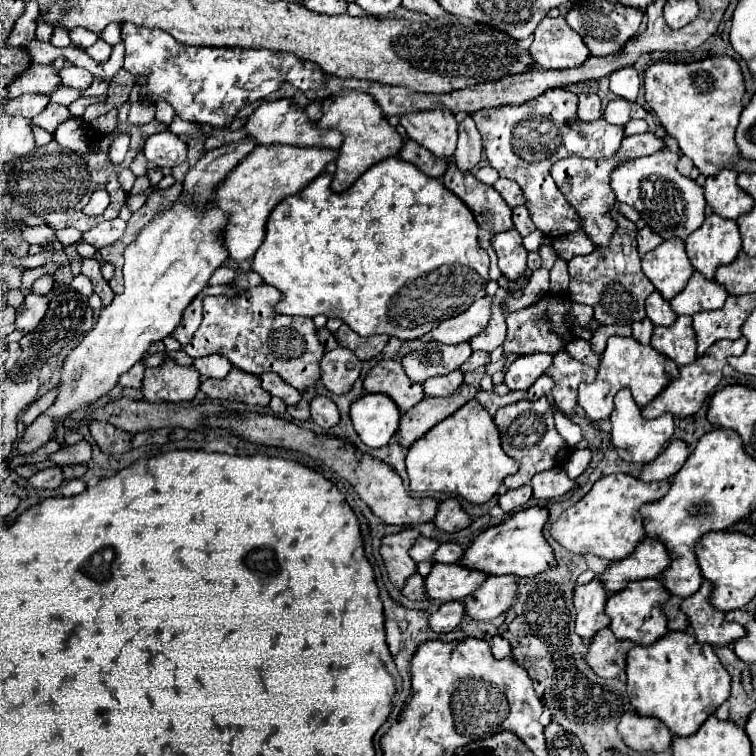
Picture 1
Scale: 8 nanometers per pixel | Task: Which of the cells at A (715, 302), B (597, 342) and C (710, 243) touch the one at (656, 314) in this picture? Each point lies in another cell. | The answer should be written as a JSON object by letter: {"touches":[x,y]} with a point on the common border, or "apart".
{"A":{"touches":[673,308]},"B":"apart","C":"apart"}

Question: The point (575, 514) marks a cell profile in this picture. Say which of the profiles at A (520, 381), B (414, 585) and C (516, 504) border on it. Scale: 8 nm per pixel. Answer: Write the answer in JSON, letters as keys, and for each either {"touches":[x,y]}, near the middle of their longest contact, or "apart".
{"A":"apart","B":"apart","C":"apart"}

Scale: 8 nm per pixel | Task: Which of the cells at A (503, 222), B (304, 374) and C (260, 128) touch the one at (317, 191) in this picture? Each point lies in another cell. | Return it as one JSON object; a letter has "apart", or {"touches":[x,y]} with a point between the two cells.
{"A":{"touches":[461,201]},"B":{"touches":[281,300]},"C":"apart"}

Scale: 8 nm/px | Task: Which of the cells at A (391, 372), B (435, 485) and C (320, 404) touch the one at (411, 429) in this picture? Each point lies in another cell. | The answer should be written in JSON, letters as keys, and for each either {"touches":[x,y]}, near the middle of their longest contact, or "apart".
{"A":{"touches":[413,406]},"B":{"touches":[440,421]},"C":"apart"}

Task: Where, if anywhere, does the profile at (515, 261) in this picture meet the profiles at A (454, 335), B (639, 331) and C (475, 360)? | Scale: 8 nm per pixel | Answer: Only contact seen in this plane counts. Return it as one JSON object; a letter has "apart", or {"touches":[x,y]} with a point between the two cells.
{"A":"apart","B":"apart","C":"apart"}

